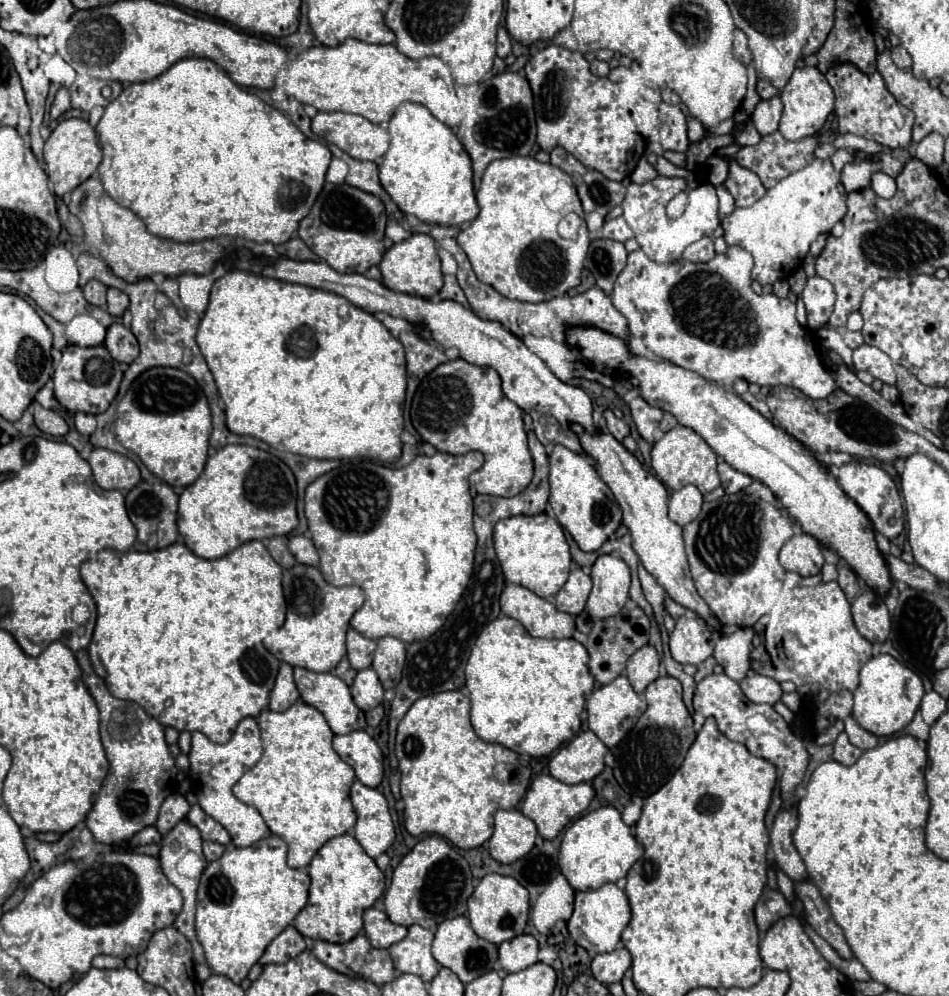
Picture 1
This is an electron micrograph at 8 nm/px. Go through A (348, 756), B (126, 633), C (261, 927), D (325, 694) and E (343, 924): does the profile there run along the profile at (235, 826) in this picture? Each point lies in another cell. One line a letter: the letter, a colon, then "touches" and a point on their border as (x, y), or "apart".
A: apart
B: touches (231, 736)
C: touches (252, 843)
D: apart
E: apart

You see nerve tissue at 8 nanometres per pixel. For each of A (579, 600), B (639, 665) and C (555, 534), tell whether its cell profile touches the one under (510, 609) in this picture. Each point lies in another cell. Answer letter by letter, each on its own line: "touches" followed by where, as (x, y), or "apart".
A: touches (561, 611)
B: apart
C: touches (529, 589)

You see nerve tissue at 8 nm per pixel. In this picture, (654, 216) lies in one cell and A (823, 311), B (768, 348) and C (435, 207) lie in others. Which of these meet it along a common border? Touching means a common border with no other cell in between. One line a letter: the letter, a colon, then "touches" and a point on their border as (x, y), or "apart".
A: apart
B: touches (667, 262)
C: apart

